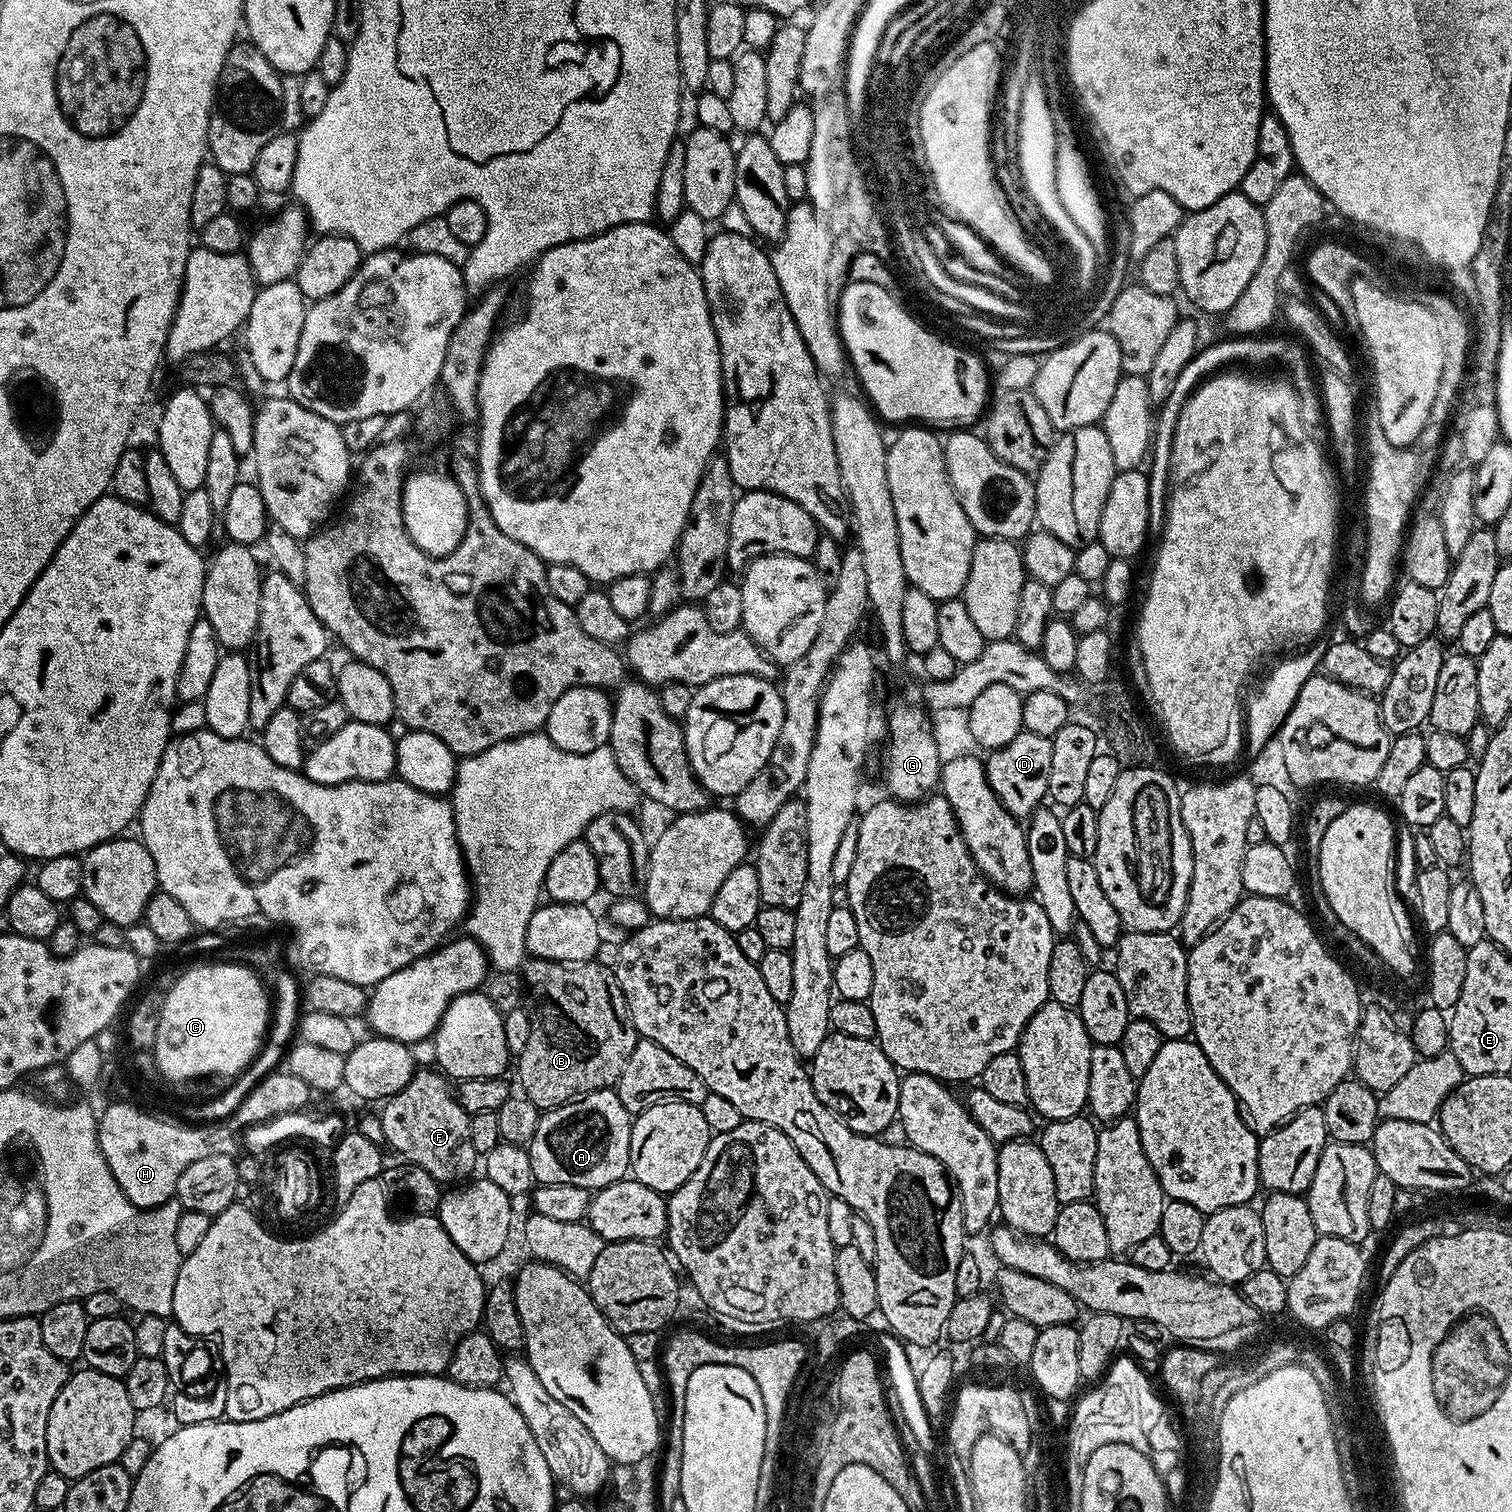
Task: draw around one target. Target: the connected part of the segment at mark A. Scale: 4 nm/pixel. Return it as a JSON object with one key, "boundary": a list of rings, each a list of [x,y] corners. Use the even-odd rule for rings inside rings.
{"boundary":[[[612,1088],[587,1092],[575,1100],[557,1108],[547,1109],[534,1130],[534,1138],[526,1145],[530,1166],[541,1184],[566,1182],[570,1186],[582,1186],[589,1190],[599,1190],[614,1182],[625,1179],[630,1172],[630,1138],[632,1137],[633,1113],[622,1106],[622,1098]]]}

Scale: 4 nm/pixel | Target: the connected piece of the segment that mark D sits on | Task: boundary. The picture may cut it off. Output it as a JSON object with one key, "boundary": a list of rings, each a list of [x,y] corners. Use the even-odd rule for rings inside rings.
{"boundary":[[[1021,730],[1006,746],[993,748],[984,760],[984,773],[994,794],[1011,816],[1027,818],[1045,803],[1050,782],[1050,761],[1054,746],[1050,736],[1030,734]]]}

